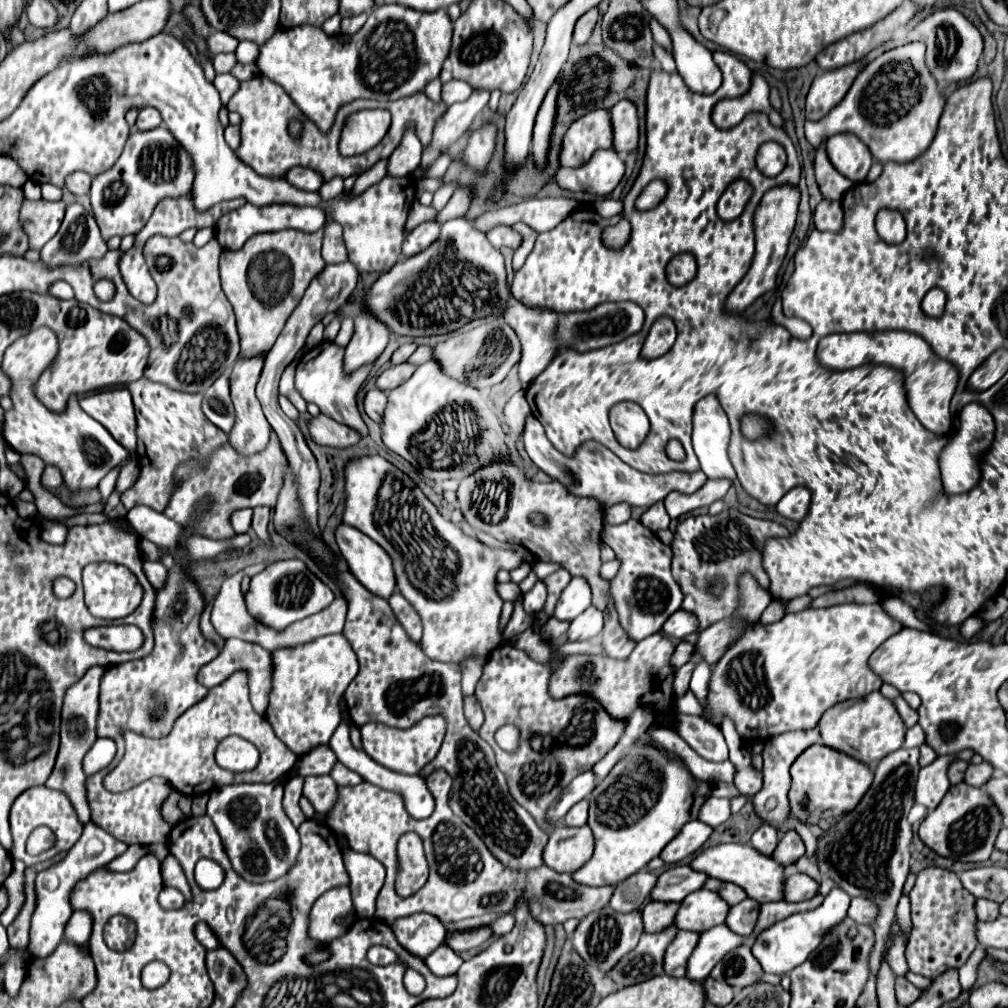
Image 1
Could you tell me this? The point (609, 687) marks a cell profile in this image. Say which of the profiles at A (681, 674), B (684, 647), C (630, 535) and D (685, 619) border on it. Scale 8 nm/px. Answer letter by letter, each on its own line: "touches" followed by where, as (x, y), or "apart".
A: touches (672, 685)
B: touches (670, 658)
C: touches (649, 635)
D: touches (667, 635)

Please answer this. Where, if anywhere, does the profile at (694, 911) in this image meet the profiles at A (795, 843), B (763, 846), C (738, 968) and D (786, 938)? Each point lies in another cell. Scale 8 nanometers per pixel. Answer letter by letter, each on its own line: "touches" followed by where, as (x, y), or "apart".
A: apart
B: apart
C: apart
D: apart

